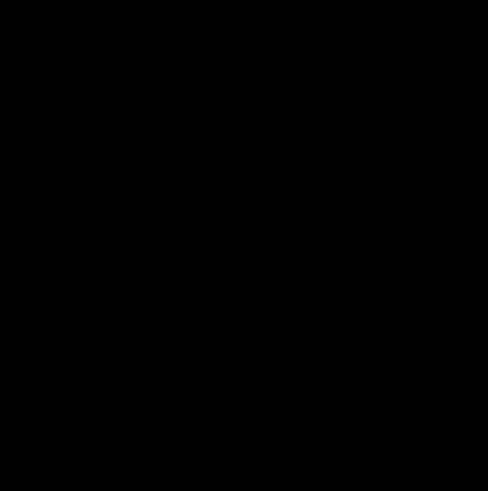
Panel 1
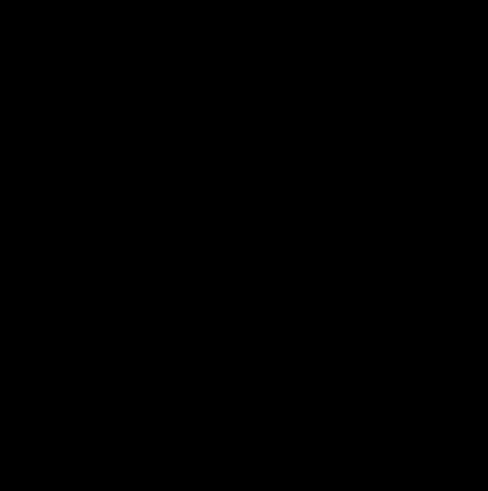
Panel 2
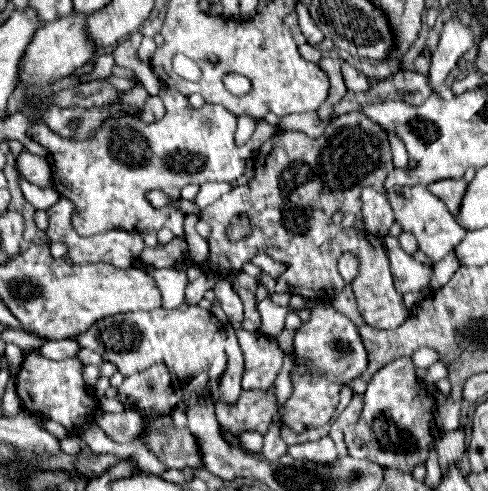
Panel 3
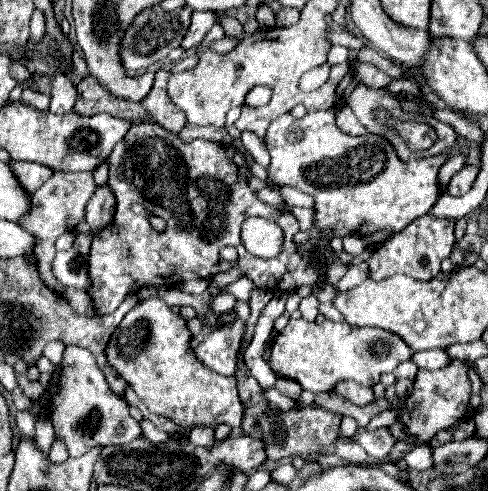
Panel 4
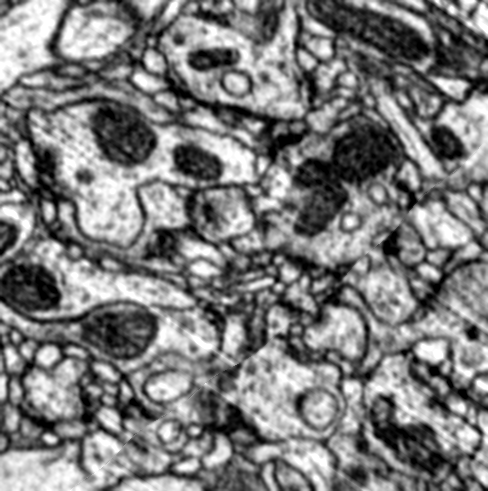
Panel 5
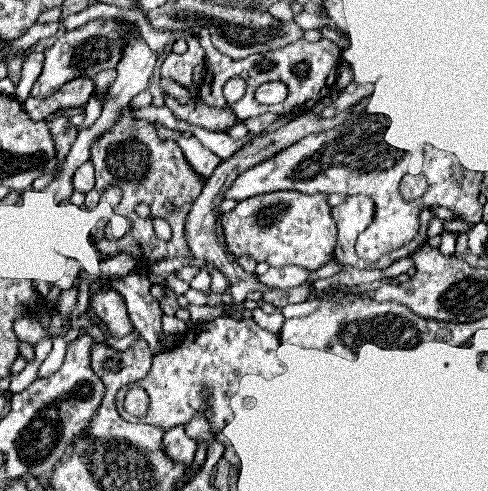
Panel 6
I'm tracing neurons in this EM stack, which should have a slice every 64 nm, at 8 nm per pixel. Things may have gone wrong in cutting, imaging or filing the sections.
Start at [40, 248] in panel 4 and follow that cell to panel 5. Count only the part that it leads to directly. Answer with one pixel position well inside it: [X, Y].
[439, 229]

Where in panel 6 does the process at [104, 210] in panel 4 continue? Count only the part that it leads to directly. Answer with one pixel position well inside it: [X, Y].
[84, 182]

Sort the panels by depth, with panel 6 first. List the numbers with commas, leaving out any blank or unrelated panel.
6, 5, 3, 4

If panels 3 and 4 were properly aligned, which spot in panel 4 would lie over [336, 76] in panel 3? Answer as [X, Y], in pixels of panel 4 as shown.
[162, 87]

